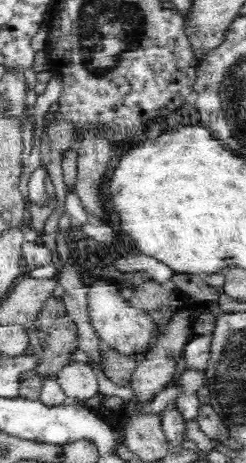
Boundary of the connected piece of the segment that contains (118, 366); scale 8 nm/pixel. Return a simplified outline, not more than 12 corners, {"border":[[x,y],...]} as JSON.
{"border":[[104,345],[101,369],[110,381],[129,387],[146,351],[122,355]]}

